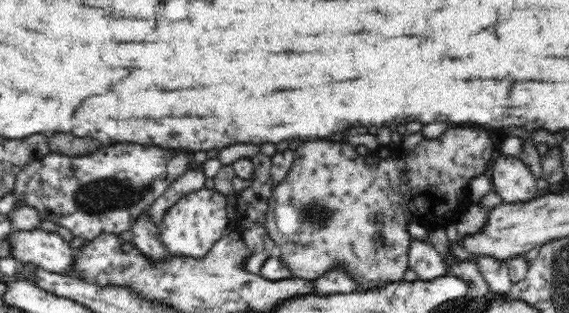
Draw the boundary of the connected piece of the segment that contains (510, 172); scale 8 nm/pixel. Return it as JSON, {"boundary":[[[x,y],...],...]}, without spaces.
{"boundary":[[[500,155],[492,163],[491,190],[504,204],[526,202],[541,195],[536,180],[517,157]]]}

